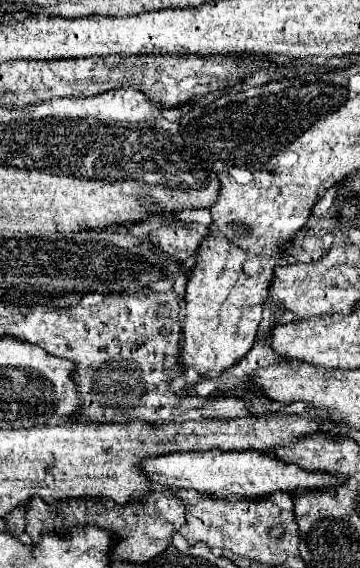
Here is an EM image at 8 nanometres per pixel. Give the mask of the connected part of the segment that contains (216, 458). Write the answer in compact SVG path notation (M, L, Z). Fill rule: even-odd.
M195 451L195 453L171 453L143 461L145 475L155 485L171 485L175 489L195 489L221 499L255 499L263 493L293 491L293 489L323 489L341 483L329 473L307 473L297 465L271 459L267 453L257 451Z

